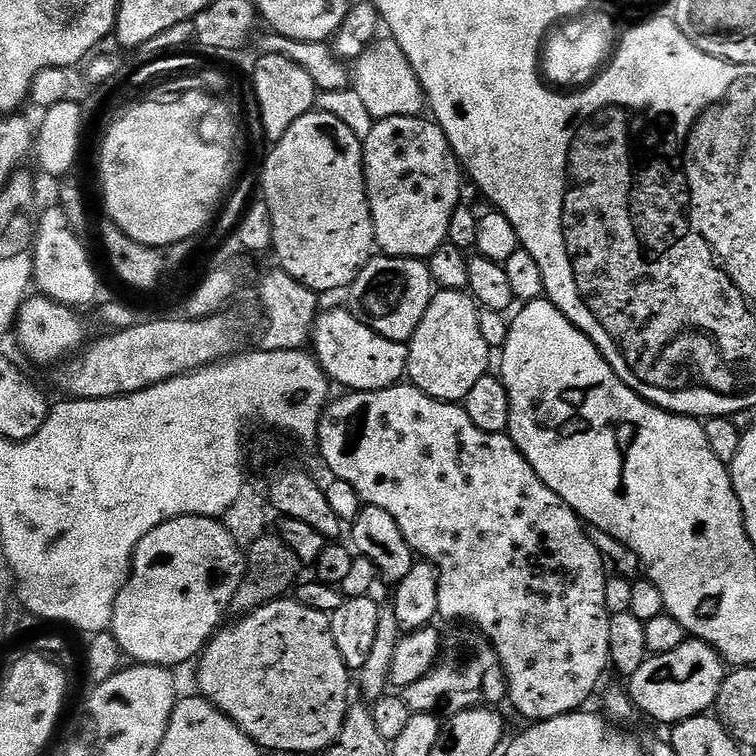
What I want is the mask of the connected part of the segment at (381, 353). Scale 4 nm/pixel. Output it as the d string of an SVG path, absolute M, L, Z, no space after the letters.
M347 307L321 311L316 317L310 341L316 361L333 385L341 384L344 390L373 392L401 383L408 371L407 343L399 344L390 338L382 338L370 326L366 326Z

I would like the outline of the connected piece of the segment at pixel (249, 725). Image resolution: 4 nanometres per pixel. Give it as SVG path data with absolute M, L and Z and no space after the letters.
M281 598L237 620L240 621L229 628L221 627L200 653L200 669L196 672L199 695L227 714L261 749L323 753L338 738L350 707L350 669L342 662L338 646L334 646L329 613L310 610L310 606L302 606L295 598Z

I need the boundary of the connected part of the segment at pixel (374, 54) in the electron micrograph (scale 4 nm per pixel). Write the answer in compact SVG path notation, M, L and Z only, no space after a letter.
M388 38L381 48L377 46L369 47L362 59L359 59L354 66L354 89L361 96L366 104L366 109L370 112L375 121L395 116L420 116L426 108L426 93L424 87L420 85L419 74L404 51L395 40Z

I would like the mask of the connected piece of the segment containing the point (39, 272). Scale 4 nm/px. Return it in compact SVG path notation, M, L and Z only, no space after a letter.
M59 206L43 212L44 209L36 221L36 242L32 246L32 278L39 295L47 296L73 310L84 310L87 304L95 305L100 280L96 277L96 268L92 265L83 242L80 241L81 237Z

